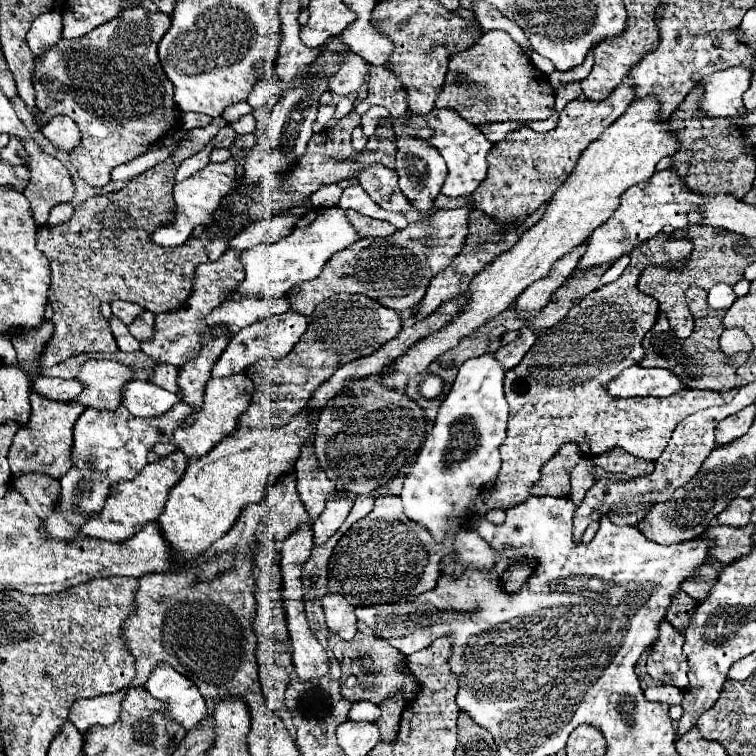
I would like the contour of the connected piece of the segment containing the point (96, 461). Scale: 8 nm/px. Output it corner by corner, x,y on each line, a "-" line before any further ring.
178,402
164,416
152,420
136,418
128,408
118,406
116,410
94,410
86,408
74,426
74,444
72,444
72,468
60,478
60,496
58,504
42,520
42,528
48,538
72,540
80,534
84,522
96,514
106,504
106,498
112,494
112,486
124,480
132,480
146,464
148,452
158,442
170,442
174,428
178,428
192,408
184,402

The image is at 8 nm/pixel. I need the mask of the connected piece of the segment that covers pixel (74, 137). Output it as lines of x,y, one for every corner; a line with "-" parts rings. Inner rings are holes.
56,116
40,132
62,152
72,152
80,144
80,128
68,116

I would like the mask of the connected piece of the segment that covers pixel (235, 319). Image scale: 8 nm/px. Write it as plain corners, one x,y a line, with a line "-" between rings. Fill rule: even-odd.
242,298
242,300
228,300
218,306
210,316
206,316
208,324
226,324
230,328
246,328
270,314
284,314
290,310
286,298
280,300
264,300
264,298

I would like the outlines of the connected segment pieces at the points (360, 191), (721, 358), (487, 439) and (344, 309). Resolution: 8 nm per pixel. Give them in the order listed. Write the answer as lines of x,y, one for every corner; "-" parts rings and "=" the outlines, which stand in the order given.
360,184
348,186
348,188
342,192
342,198
340,198
338,206
344,208
344,210
348,210
348,208
350,208
350,210
356,210
356,212
360,212
360,214
364,214
364,216
370,216
370,218
386,220
386,222
394,224
396,228
404,228
404,226
408,224
402,214
392,214
392,212
380,208
380,206
364,192
364,188
362,188
=
690,287
686,291
686,300
688,307
694,317
694,332
690,338
682,340
678,338
670,326
668,326
668,318
664,314
658,316
656,324
652,326
652,330
646,332
642,346
644,346
644,358
640,360
640,366
644,368
668,368
670,372
674,372
676,376
680,376
680,380
684,380
686,388
696,388
696,390
714,390
714,392
728,392
736,386
736,370
748,360
746,352
734,354
734,356
726,356
720,350
720,334
724,330
722,320
724,320
724,312
726,310
710,310
707,305
706,290
700,287
=
496,352
466,360
452,384
450,394
440,406
434,428
426,436
422,450
404,478
402,502
410,520
428,528
434,540
444,540
446,532
456,526
454,550
458,564
466,568
490,570
494,566
494,550
476,534
466,528
470,516
470,502
476,498
484,484
500,472
500,444
506,438
508,402
504,398
504,366
496,360
=
338,294
322,300
316,306
314,314
308,318
308,330
286,358
270,364
266,364
266,360
260,360
246,370
256,390
238,424
248,428
280,428
288,424
288,420
296,416
296,412
302,412
306,408
312,392
338,368
372,354
376,348
392,340
400,330
400,314
384,308
380,302
368,296

